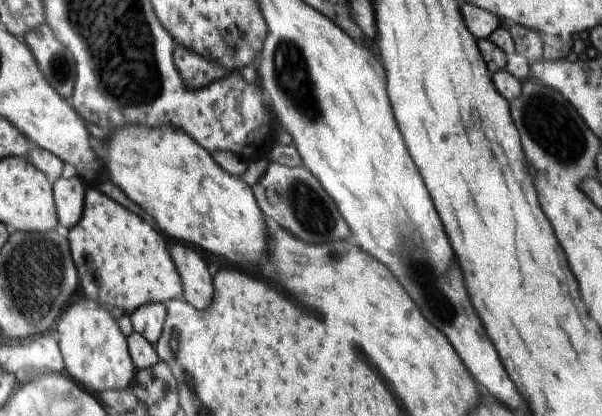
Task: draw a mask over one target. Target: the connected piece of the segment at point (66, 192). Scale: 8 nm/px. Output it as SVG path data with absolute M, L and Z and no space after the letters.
M78 176L63 179L59 177L52 184L54 203L58 216L59 227L67 233L67 229L77 229L77 221L81 219L81 213L84 213L85 187Z

